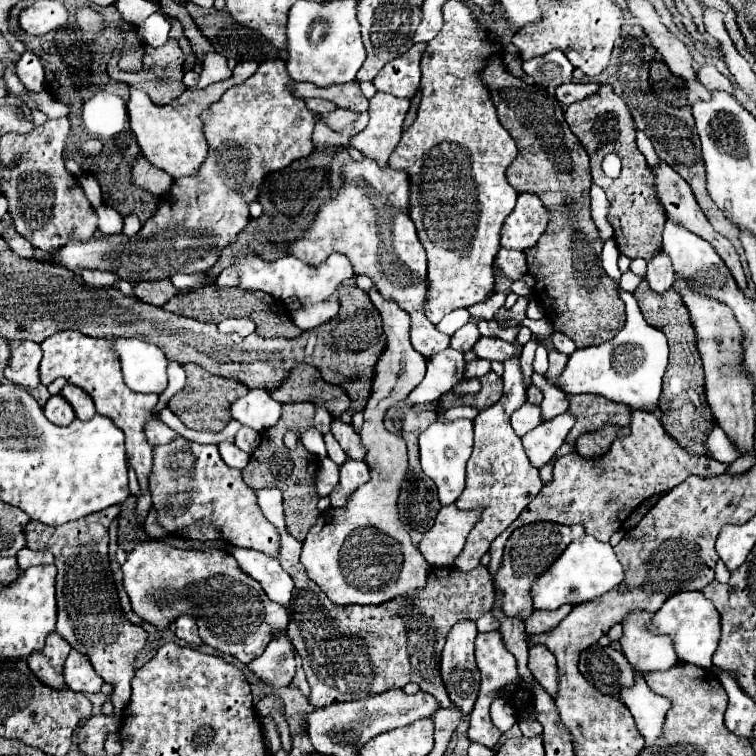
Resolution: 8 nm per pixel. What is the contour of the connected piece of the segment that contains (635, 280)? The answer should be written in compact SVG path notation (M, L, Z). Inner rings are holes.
M628 271L628 273L624 273L624 275L622 275L620 287L622 287L624 291L628 291L628 293L634 293L640 281L642 281L642 277L638 277L638 275L634 275L632 271Z

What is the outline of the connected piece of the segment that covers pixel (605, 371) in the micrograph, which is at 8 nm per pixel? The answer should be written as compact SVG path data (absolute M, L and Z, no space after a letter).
M626 309L626 325L616 333L614 339L596 347L596 371L564 371L558 377L556 387L564 393L596 393L610 401L624 403L628 407L648 409L658 405L660 397L660 375L668 365L668 343L666 337L656 333L648 325L638 309Z

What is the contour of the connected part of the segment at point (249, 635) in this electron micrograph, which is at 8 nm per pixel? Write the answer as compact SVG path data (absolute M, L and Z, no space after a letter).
M142 541L128 553L122 571L124 589L134 613L158 629L166 629L182 613L198 613L204 643L234 655L242 663L250 663L262 655L274 631L282 633L288 625L288 609L272 603L262 587L238 567L236 559L220 549L200 553L176 549L166 543Z

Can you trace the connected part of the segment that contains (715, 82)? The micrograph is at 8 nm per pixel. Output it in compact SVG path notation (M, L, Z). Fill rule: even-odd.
M706 63L698 69L698 81L708 89L708 91L726 91L734 95L734 87L730 79L726 79L712 63Z

